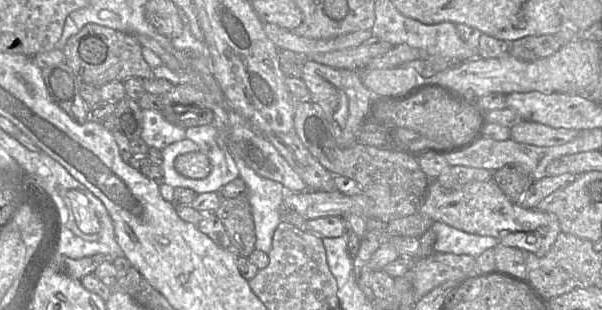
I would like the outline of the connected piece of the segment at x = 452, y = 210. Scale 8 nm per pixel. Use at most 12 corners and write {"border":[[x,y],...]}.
{"border":[[493,180],[446,190],[418,213],[499,244],[549,252],[555,215],[512,203]]}

